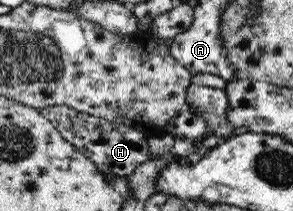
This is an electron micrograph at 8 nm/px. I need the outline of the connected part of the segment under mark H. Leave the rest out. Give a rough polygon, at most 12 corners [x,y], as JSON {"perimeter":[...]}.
{"perimeter":[[66,105],[40,111],[103,173],[149,160],[139,130]]}

